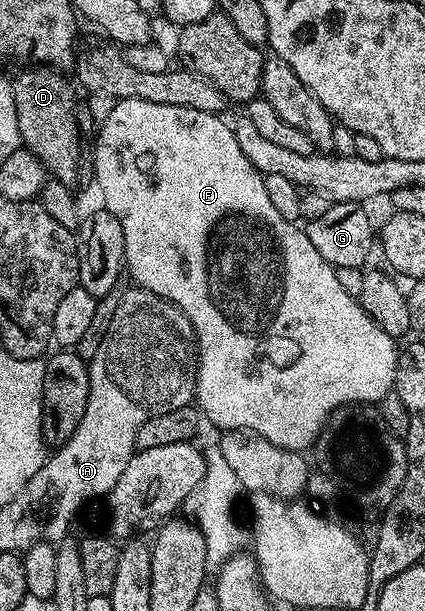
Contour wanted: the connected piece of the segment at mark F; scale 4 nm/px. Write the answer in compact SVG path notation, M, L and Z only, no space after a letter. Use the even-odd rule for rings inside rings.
M121 98L115 103L110 112L110 116L104 122L99 123L98 131L100 135L96 138L96 158L94 157L94 182L100 185L100 190L104 193L103 209L109 210L114 217L122 224L122 232L126 236L126 252L124 260L126 263L127 273L132 273L132 278L137 287L141 290L149 290L163 298L169 298L178 308L184 310L184 314L190 320L190 324L196 330L196 348L198 351L198 361L196 363L196 398L198 399L198 409L205 419L208 418L217 426L220 432L255 432L259 437L270 440L274 444L278 444L284 450L307 451L315 443L316 438L320 435L324 428L325 422L328 421L335 410L340 406L350 406L353 404L378 404L387 394L393 393L396 385L396 360L398 357L397 339L390 337L378 325L369 314L361 308L359 301L350 292L346 292L346 288L342 288L342 284L338 284L338 276L336 275L336 267L331 266L326 260L322 260L318 248L314 248L314 244L310 244L307 233L297 223L291 222L283 218L276 209L274 203L271 202L270 196L266 193L266 184L264 183L264 175L254 168L254 164L250 164L250 160L246 160L246 156L242 156L242 148L238 148L238 140L236 139L235 129L231 125L228 126L223 122L220 114L211 114L210 112L198 112L198 108L182 108L181 106L171 106L170 104L154 104L150 100L138 100L137 98Z

